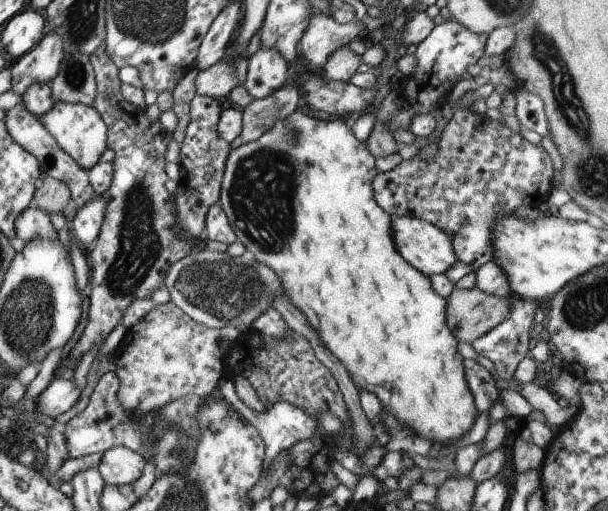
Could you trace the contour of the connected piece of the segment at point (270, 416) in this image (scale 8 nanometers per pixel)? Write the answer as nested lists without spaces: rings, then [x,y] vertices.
[[[221,377],[221,379],[218,380],[217,388],[224,401],[240,414],[242,419],[252,424],[254,429],[258,432],[258,435],[261,437],[265,453],[263,455],[262,474],[270,465],[272,459],[274,459],[280,451],[292,447],[292,445],[301,439],[308,439],[314,433],[316,427],[315,421],[301,409],[294,407],[288,402],[283,402],[282,400],[274,402],[273,406],[268,407],[268,411],[264,411],[264,413],[256,413],[256,411],[250,411],[250,407],[246,407],[242,399],[239,397],[239,390],[237,389],[236,384],[231,380]]]

